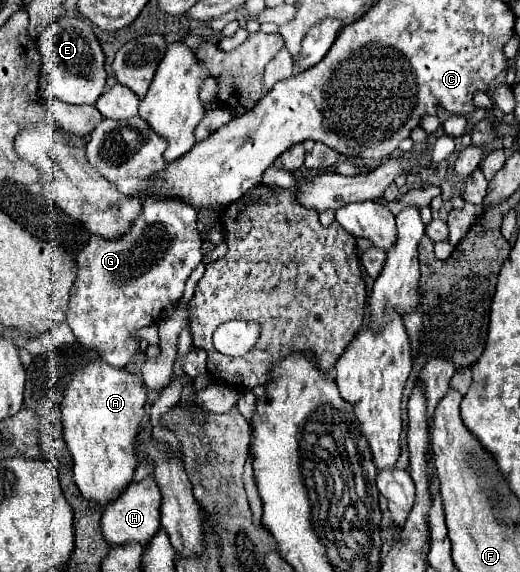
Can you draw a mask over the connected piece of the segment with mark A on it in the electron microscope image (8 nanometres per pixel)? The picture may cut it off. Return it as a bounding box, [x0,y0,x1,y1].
[62,360,146,506]

